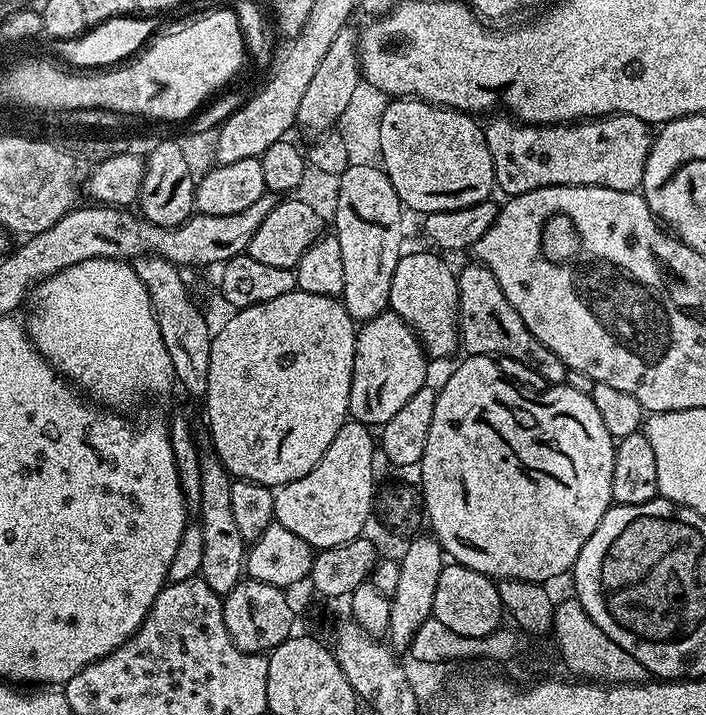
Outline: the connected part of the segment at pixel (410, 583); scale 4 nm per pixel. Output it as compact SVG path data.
M431 534L425 536L413 535L404 556L399 557L398 586L394 586L390 597L390 626L386 637L387 643L393 649L411 649L414 634L418 634L422 622L433 619L434 589L438 586L438 574L442 574L446 563L446 553L440 547L436 537Z

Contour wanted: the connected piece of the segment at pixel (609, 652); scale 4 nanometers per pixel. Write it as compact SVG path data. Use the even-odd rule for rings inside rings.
M574 598L562 603L559 601L553 607L552 638L563 667L568 668L571 671L569 673L577 679L607 685L643 683L647 679L648 673L642 664L607 637Z

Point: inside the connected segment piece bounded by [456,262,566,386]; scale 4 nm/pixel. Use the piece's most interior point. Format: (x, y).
(489, 326)

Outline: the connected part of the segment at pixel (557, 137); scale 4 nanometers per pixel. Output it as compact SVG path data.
M623 114L588 118L583 122L567 124L525 124L508 120L492 120L483 125L486 146L494 162L496 188L504 191L505 197L526 194L539 188L575 184L635 192L644 183L646 158L652 149L654 132L643 120Z

